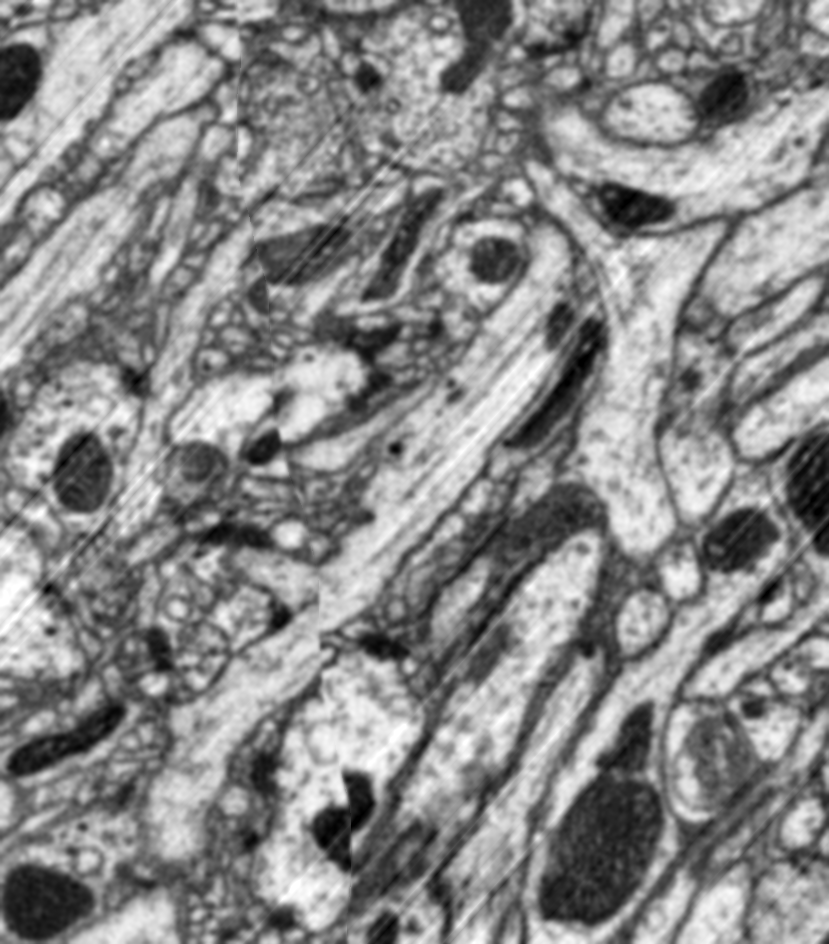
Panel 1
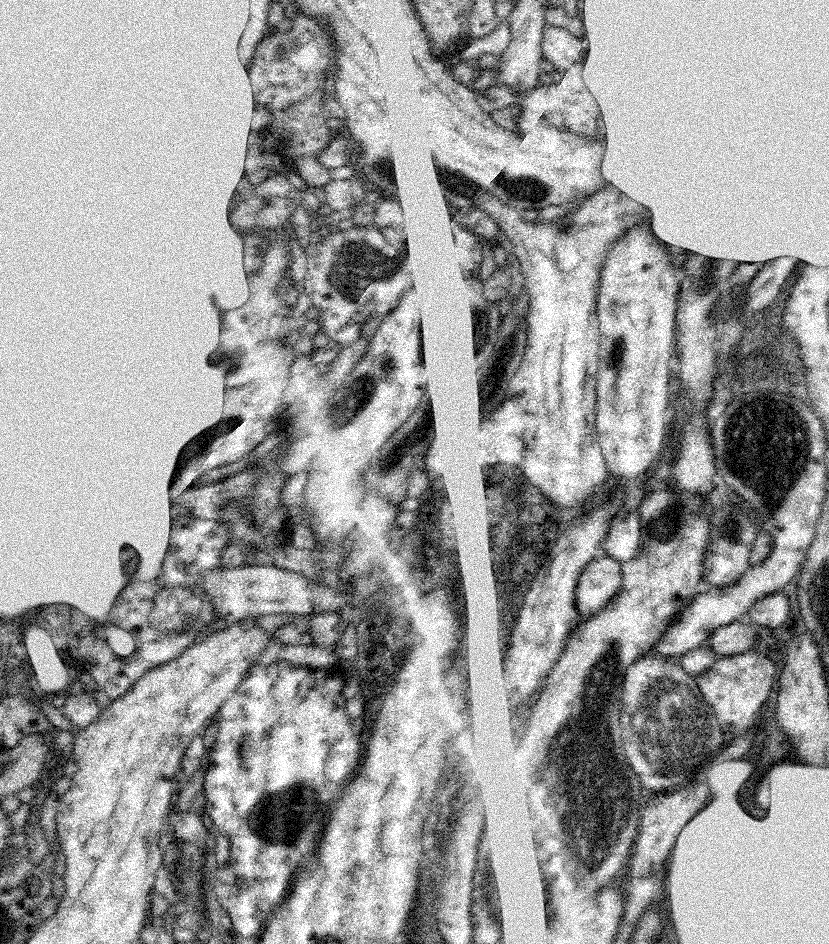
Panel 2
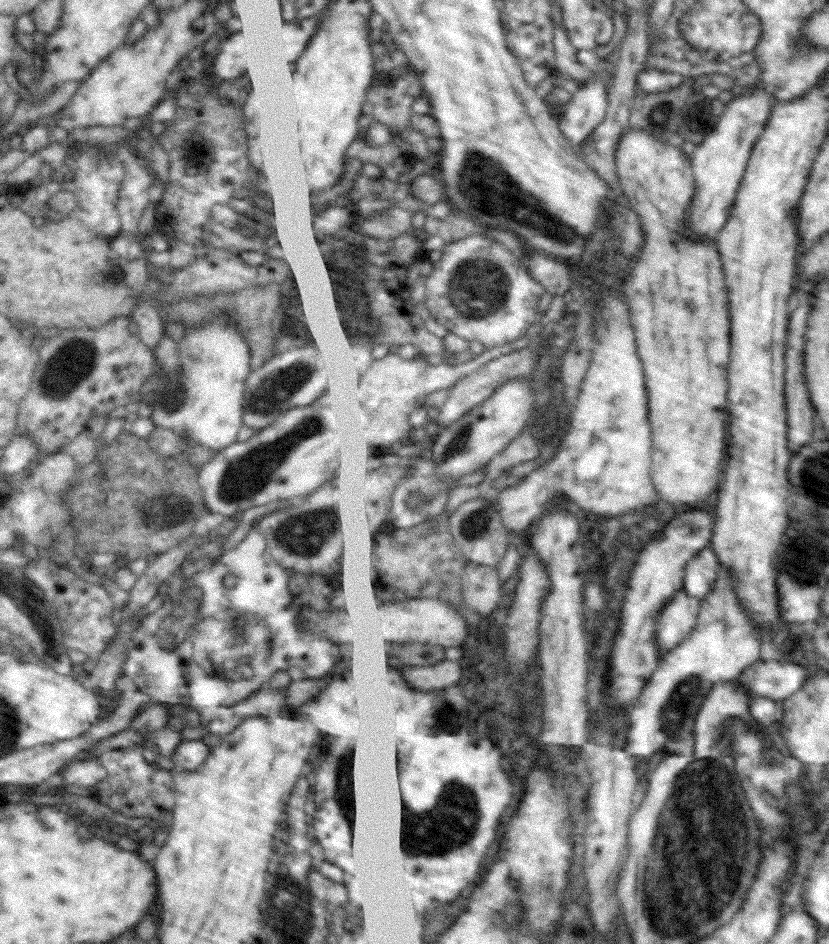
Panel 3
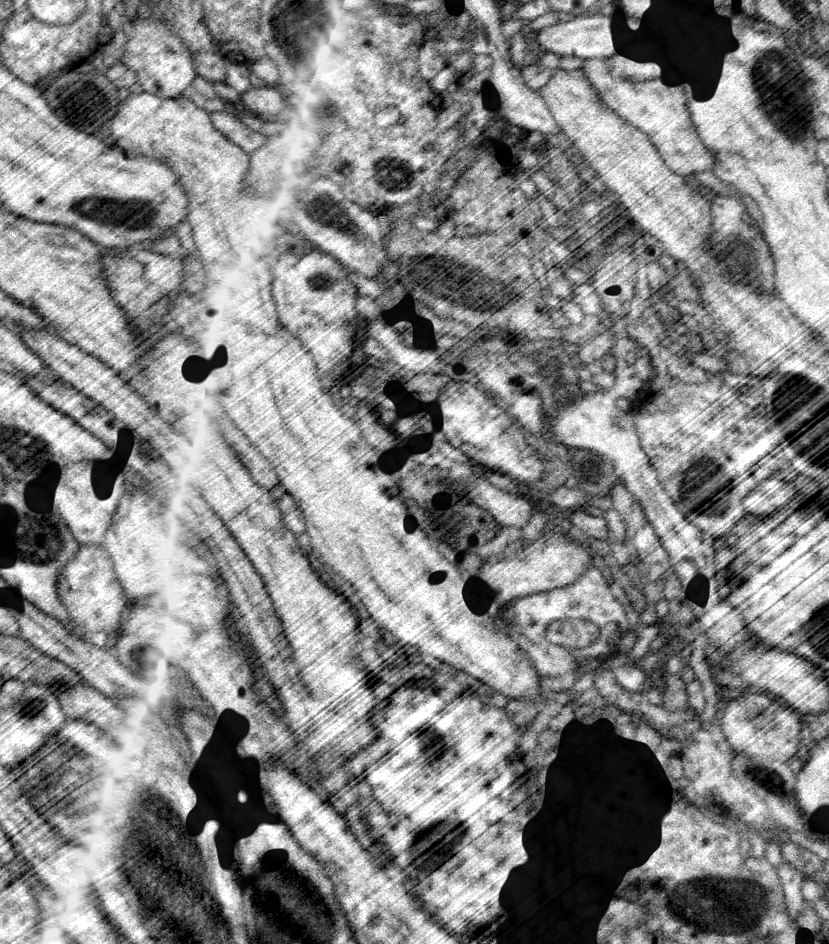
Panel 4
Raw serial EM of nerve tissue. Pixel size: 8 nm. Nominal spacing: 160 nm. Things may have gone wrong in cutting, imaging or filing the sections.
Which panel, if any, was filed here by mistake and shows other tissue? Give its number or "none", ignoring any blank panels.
none

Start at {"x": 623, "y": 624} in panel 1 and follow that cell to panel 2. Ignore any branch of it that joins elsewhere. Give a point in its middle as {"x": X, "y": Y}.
{"x": 601, "y": 581}

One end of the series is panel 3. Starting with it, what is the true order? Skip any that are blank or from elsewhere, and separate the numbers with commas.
3, 2, 1, 4

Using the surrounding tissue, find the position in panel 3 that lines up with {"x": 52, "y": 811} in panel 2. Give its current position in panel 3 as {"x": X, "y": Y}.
{"x": 155, "y": 854}

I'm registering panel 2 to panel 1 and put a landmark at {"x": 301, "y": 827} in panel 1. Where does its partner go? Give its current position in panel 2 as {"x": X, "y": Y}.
{"x": 230, "y": 831}

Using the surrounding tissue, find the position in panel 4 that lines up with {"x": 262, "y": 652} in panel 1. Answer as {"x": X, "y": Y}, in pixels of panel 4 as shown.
{"x": 516, "y": 652}

